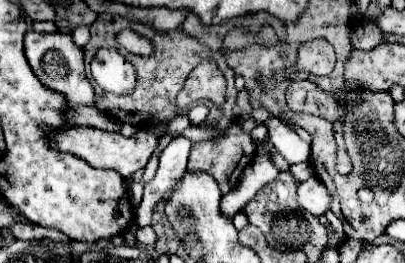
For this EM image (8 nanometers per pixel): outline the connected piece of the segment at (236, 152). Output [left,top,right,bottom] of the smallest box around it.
[188,121,256,193]

